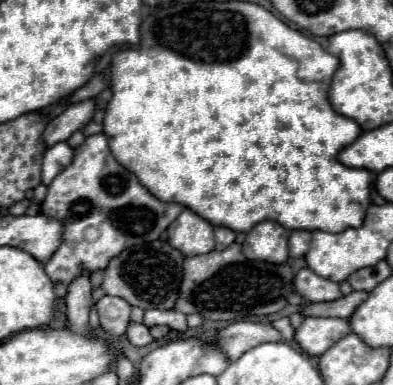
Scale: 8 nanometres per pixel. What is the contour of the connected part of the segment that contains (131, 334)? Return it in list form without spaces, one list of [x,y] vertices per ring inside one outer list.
[[[130,322],[130,324],[128,324],[126,336],[128,336],[128,340],[130,340],[134,346],[146,346],[146,344],[152,342],[150,330],[148,330],[144,324],[136,324],[136,322]]]

